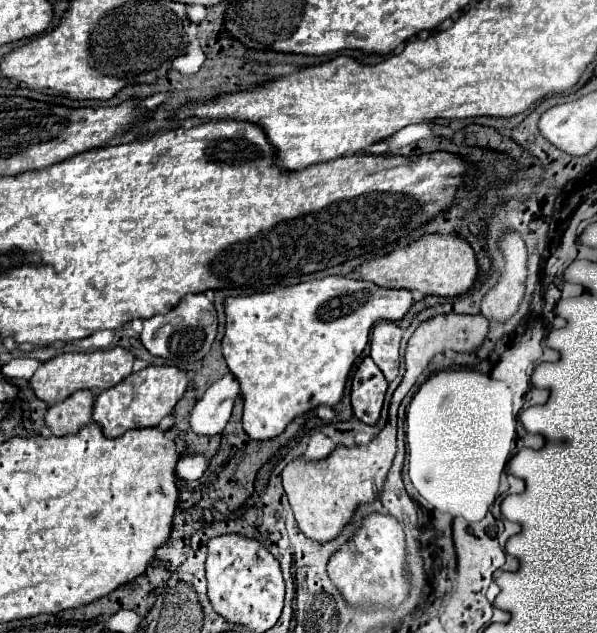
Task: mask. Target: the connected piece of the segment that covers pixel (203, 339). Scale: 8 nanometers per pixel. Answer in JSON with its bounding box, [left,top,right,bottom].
[140,293,218,365]

